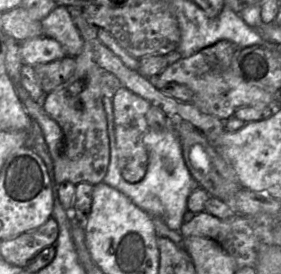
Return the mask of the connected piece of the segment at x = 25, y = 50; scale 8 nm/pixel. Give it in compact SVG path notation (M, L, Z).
M44 34L20 42L20 55L23 64L33 67L67 56L58 41Z

